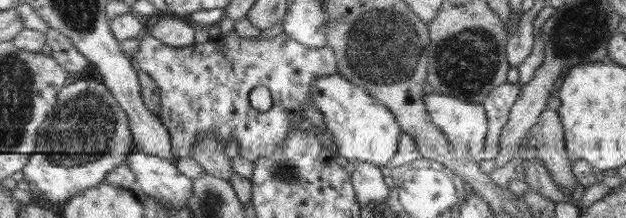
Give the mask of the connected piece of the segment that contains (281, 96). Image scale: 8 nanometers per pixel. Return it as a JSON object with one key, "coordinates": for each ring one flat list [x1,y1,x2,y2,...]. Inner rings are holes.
{"coordinates":[[232,31,227,36,219,36,218,38,208,39,204,43,194,43,190,46,184,48,176,48,175,46,168,46,164,44,159,38,149,35,140,37,141,45,139,51,132,58,137,63,137,67,140,72,148,73,155,81,156,84,160,87,161,90,161,100,162,108,159,110,159,116,164,119,165,125,170,131,170,136,172,136,172,152,177,156,188,156,190,157,199,139,200,135,205,135,206,133,216,133,217,137,220,137,223,140,223,145,225,146,226,142,230,142,232,138,236,138,240,155,252,162,255,162,256,159,260,157,270,157,274,156,277,146,280,143,284,142,284,139,296,129,292,128,292,122,302,120,302,104,310,102,309,96,311,95,311,88,313,87,314,81,318,80,320,77,332,76,339,72,339,61,336,58,335,50,329,44,322,48,308,48,303,44,300,44,299,41,294,40,288,33,283,31,281,34,276,35,275,37,263,39,261,37,257,38,242,38,238,35,238,32],[256,86,266,86,272,96,272,106,267,112,262,113,258,112,256,108,252,108,250,104,250,92,256,88]]}

